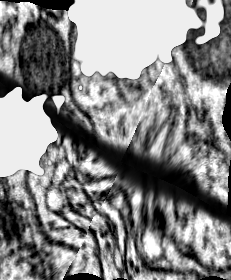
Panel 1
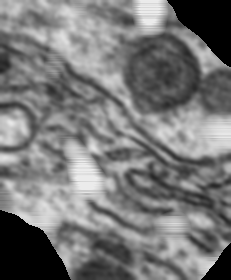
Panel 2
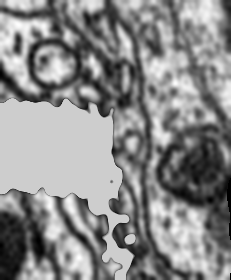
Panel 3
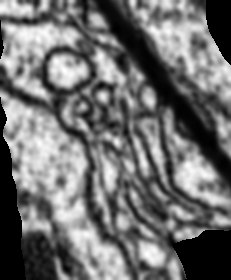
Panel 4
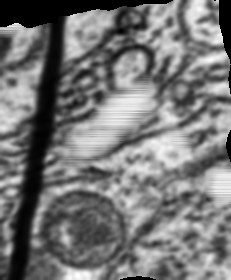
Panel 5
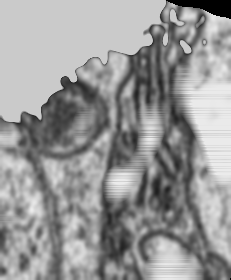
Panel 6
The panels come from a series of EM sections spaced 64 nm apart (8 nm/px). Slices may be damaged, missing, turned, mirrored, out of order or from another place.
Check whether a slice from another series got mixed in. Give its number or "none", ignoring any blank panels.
none

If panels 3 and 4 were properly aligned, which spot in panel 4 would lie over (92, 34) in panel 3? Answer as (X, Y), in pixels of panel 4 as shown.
(98, 34)

